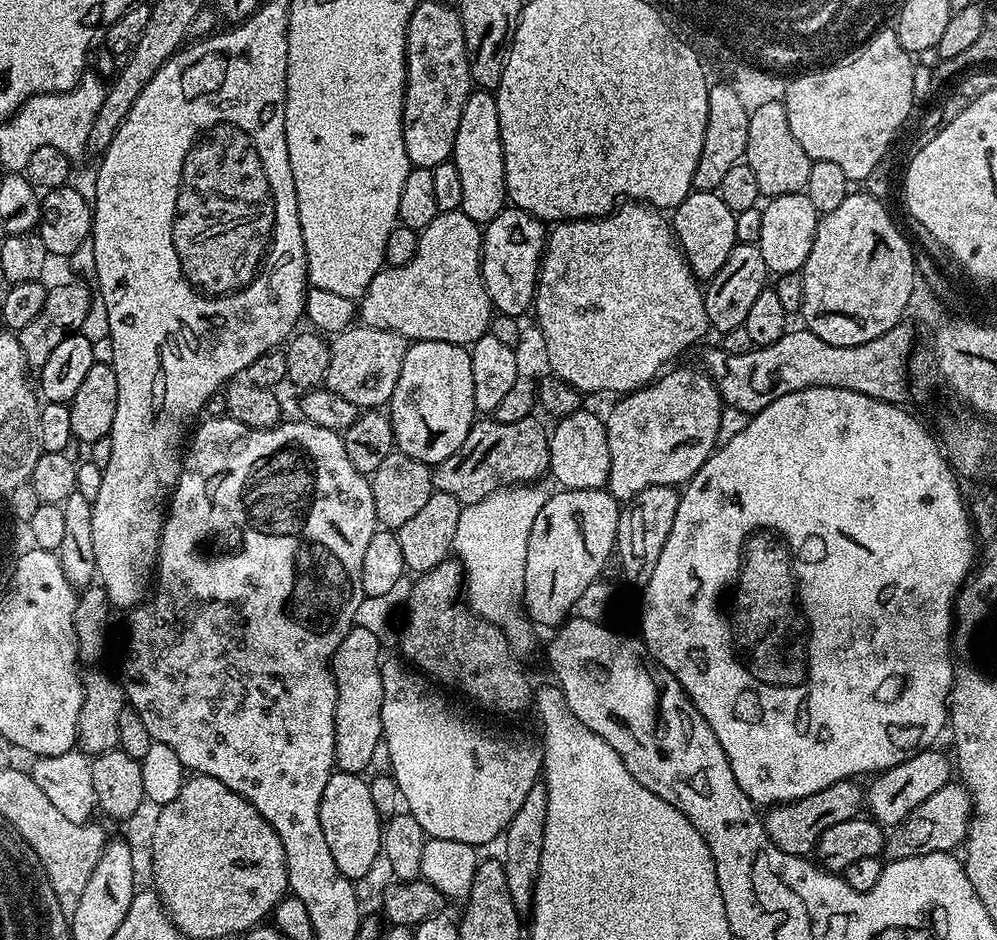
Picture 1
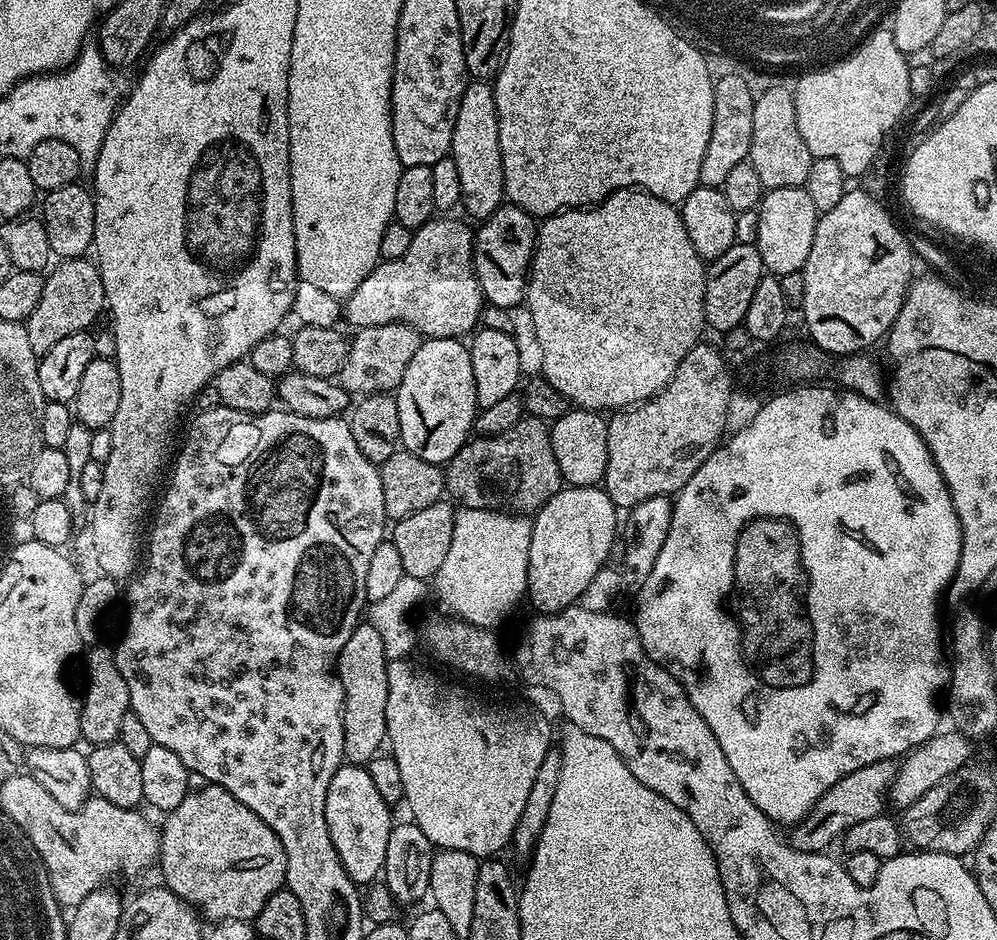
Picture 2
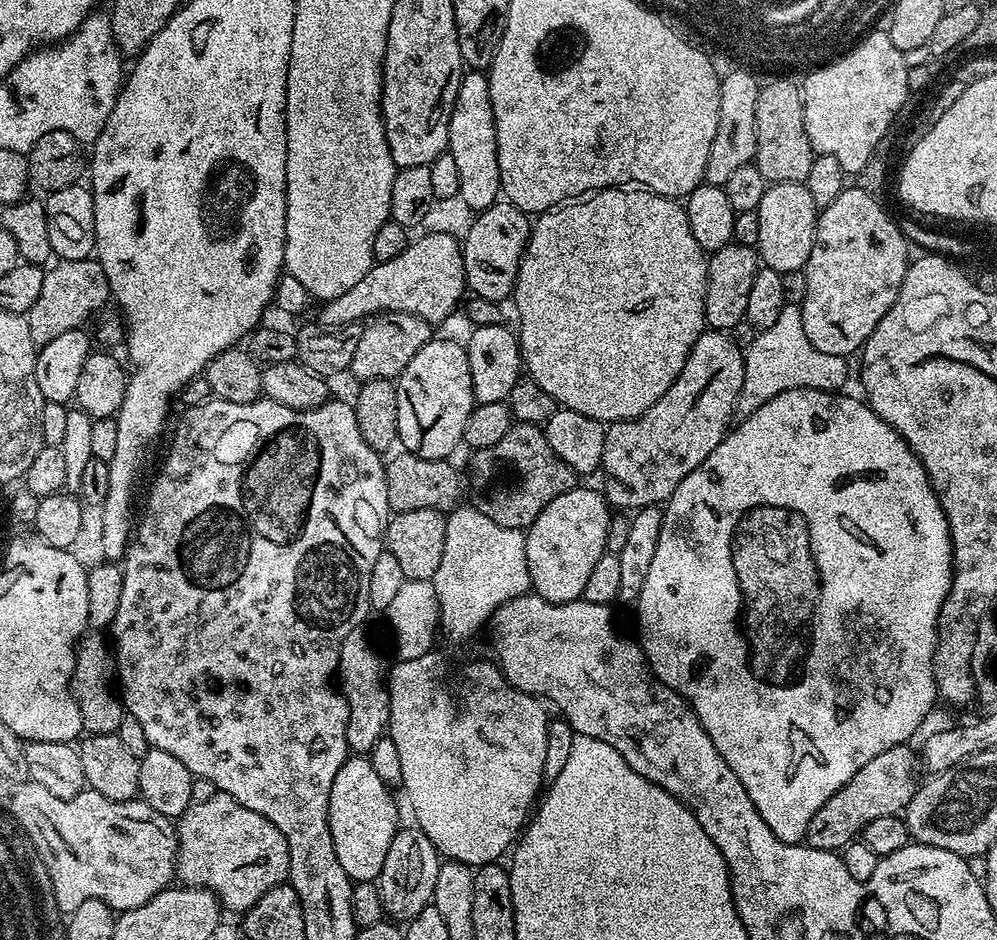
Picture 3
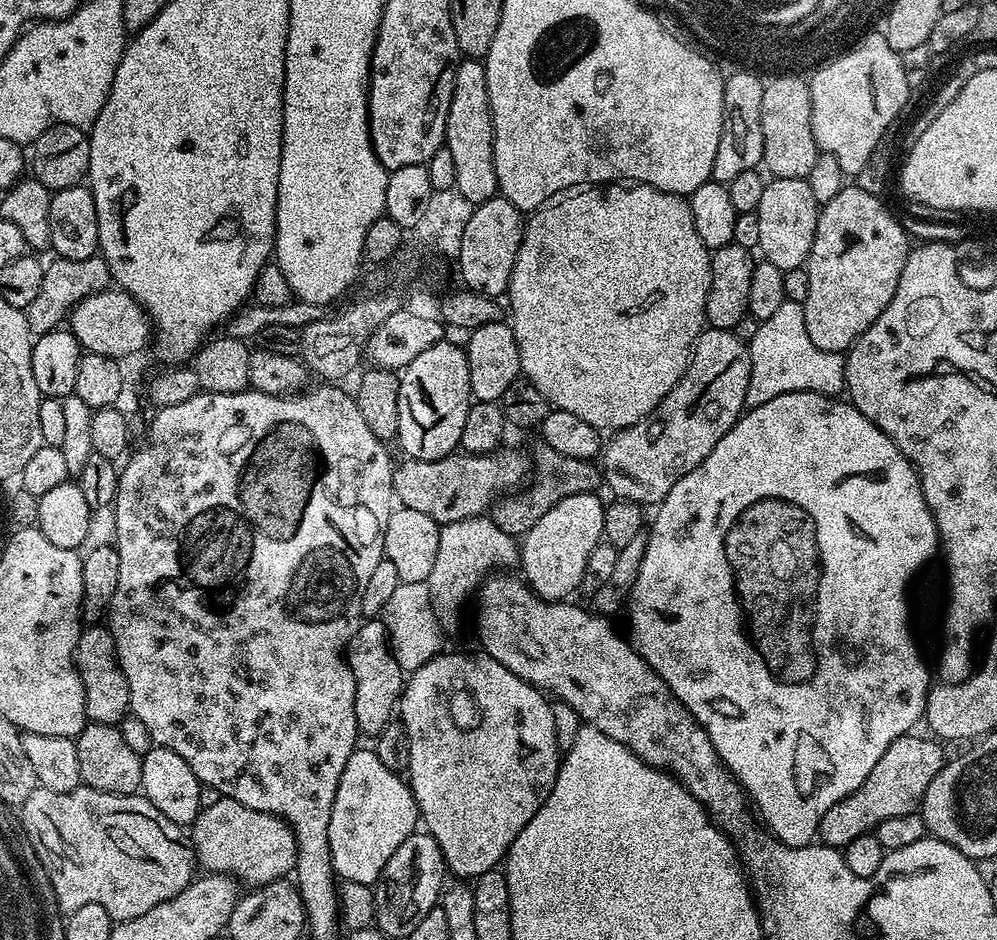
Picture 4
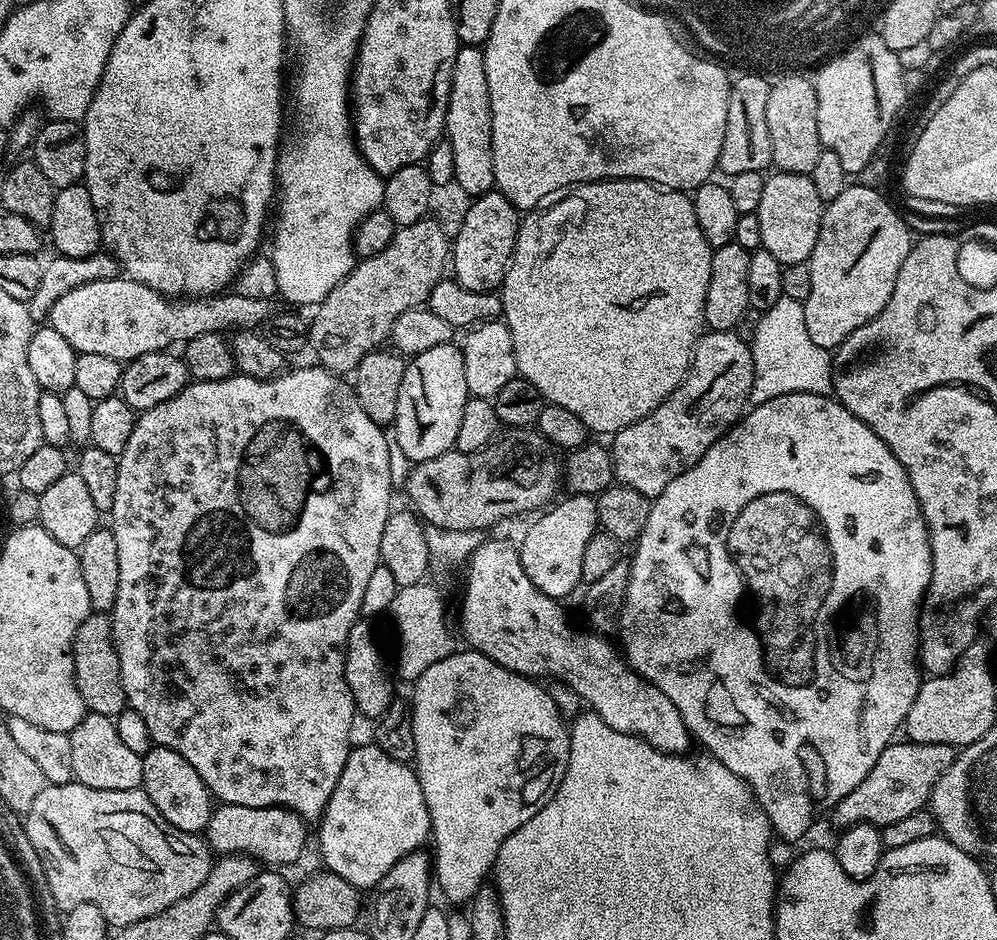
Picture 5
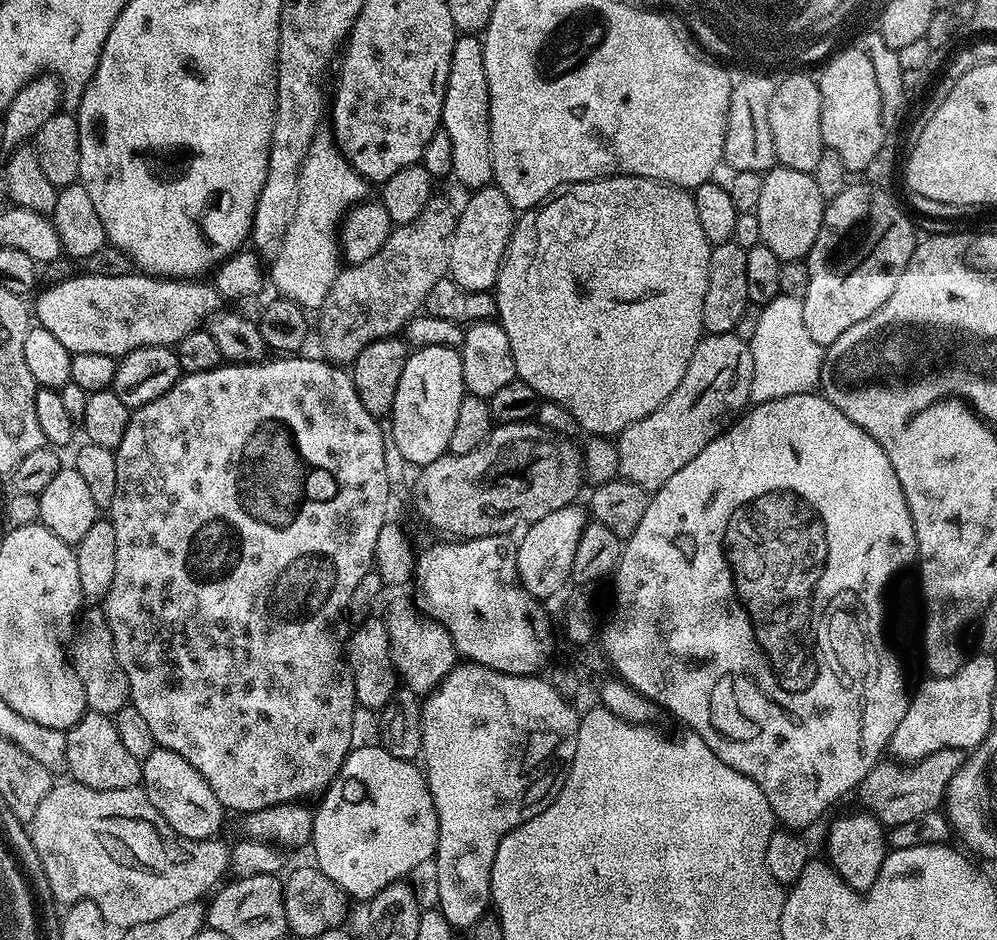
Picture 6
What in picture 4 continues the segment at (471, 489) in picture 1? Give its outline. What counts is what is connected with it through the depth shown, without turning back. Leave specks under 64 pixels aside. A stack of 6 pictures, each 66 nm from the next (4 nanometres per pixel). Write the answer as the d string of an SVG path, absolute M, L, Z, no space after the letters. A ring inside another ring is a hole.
M537 442L533 446L530 460L534 465L534 479L531 483L523 490L497 500L490 509L492 521L513 538L523 537L524 533L530 530L530 526L534 526L534 522L538 522L538 518L542 518L542 514L546 514L550 506L562 502L562 498L570 498L583 492L596 492L602 484L601 469L597 465L595 468L592 460L579 460L566 454L558 454L558 450L554 450L546 443Z

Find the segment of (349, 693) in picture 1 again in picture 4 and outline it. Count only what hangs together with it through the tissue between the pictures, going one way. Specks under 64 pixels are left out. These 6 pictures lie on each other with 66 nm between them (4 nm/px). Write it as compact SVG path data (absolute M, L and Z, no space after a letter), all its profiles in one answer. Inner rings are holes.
M365 619L350 637L350 677L354 686L356 727L363 735L365 732L371 738L376 738L393 719L406 683L405 673L392 656L383 619Z

